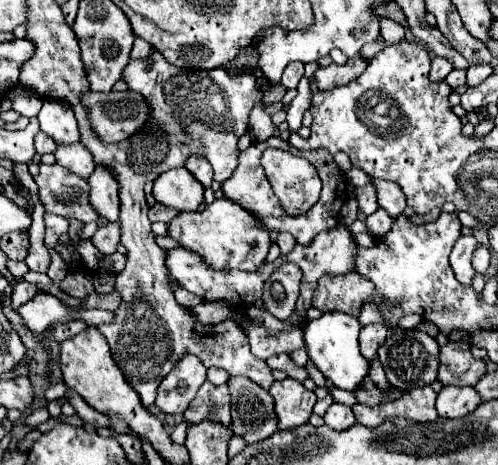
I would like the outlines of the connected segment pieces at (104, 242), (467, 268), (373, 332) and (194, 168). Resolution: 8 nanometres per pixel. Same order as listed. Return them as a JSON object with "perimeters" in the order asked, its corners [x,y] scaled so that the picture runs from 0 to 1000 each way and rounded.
{"perimeters":[[[[241,477],[209,482],[193,495],[193,503],[181,512],[181,520],[197,533],[201,546],[217,551],[233,542],[233,529],[241,525]]],[[[924,508],[924,516],[912,525],[904,546],[904,572],[920,598],[920,606],[944,615],[952,598],[952,572],[948,572],[948,546],[956,542],[960,520],[952,508]]],[[[743,697],[743,701],[727,701],[723,710],[723,753],[727,761],[747,774],[755,766],[755,753],[771,740],[771,731],[779,727],[783,710],[767,697]]],[[[382,335],[373,344],[373,361],[394,378],[394,387],[410,400],[422,404],[422,391],[430,383],[430,366],[422,357],[422,348],[414,344],[414,335]]]]}

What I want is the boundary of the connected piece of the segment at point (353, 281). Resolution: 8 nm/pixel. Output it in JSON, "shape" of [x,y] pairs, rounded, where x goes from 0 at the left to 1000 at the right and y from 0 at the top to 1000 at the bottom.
{"shape":[[[703,585],[703,594],[651,594],[631,632],[631,662],[719,680],[727,645],[735,645],[731,637],[743,637],[743,628],[751,628],[751,611],[731,594],[719,594],[719,585]]]}

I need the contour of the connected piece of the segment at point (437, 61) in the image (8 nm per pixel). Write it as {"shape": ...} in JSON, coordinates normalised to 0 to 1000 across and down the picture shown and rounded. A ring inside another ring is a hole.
{"shape":[[[871,120],[867,129],[867,151],[863,151],[863,168],[867,172],[892,172],[904,155],[908,155],[908,138],[892,125],[892,120]]]}

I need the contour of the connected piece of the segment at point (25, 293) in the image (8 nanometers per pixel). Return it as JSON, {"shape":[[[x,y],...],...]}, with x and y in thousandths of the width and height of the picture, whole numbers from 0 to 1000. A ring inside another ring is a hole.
{"shape":[[[36,606],[24,624],[24,667],[28,662],[40,662],[44,654],[52,654],[56,645],[68,641],[68,632],[76,628],[76,619],[68,611],[56,611],[56,606]]]}

